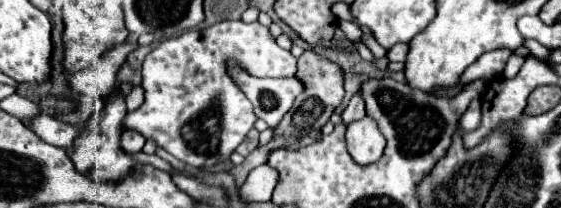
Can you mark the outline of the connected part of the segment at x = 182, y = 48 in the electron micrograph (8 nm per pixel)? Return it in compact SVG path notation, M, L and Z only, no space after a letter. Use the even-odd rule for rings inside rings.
M221 21L201 33L183 33L181 37L167 39L145 57L141 83L145 89L145 101L141 107L127 113L123 127L139 131L147 139L155 139L159 147L195 169L207 169L227 161L257 119L249 99L229 75L227 61L231 59L253 77L291 77L297 73L297 59L291 55L291 51L285 51L275 43L269 27L263 27L259 21Z

